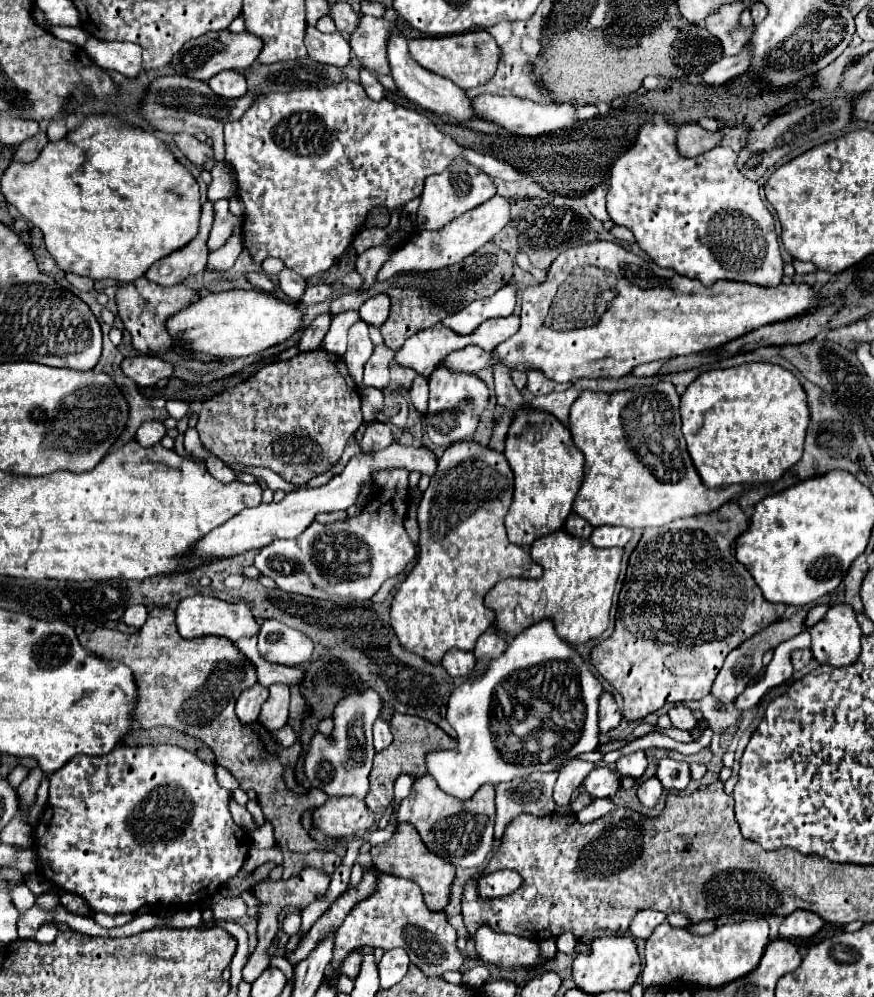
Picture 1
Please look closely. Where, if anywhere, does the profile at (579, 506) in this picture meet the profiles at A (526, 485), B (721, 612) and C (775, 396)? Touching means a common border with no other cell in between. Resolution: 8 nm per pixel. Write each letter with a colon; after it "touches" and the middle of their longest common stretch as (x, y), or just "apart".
A: touches (583, 465)
B: touches (688, 516)
C: touches (692, 459)

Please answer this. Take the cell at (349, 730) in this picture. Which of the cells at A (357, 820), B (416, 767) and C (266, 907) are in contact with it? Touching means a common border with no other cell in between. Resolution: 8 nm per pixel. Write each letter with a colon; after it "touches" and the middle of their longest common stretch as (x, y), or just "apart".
A: touches (346, 796)
B: touches (368, 775)
C: apart

